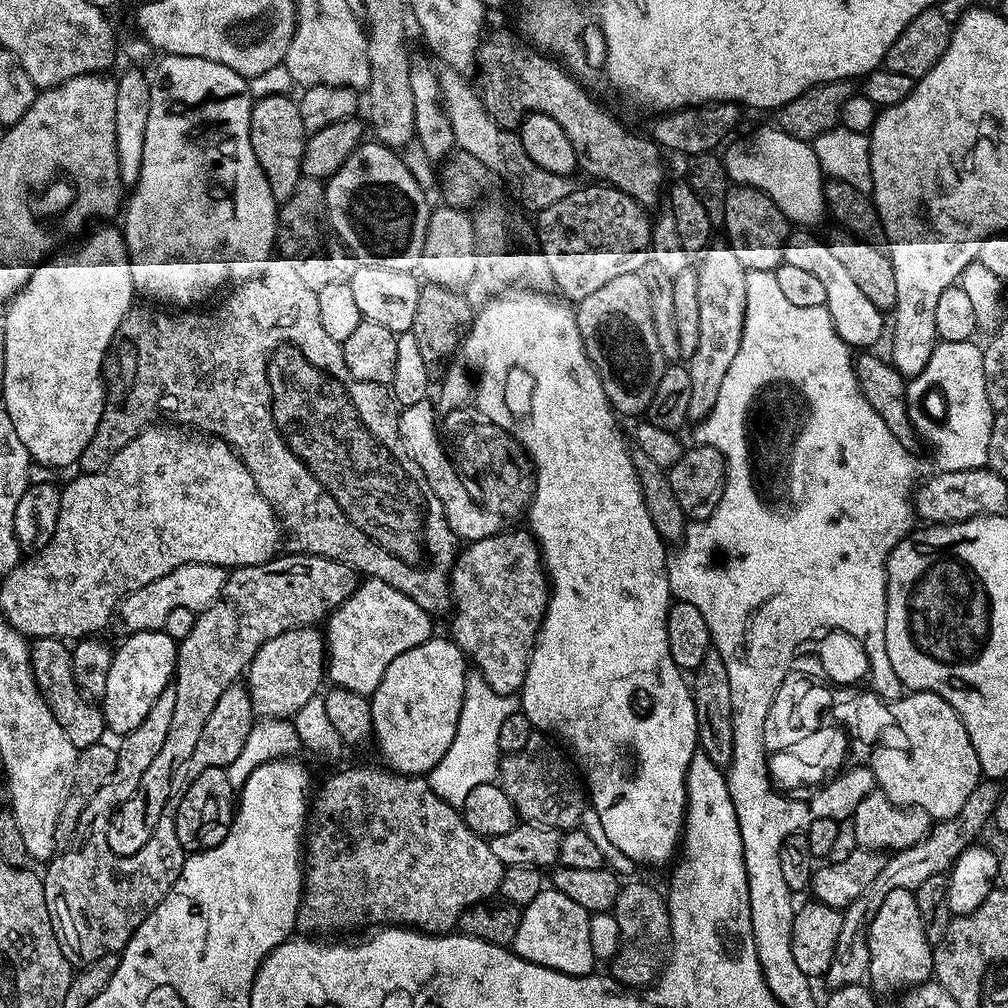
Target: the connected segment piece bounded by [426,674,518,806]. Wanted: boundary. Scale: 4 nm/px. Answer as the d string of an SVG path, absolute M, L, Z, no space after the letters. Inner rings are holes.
M472 674L464 681L464 701L458 730L450 750L427 773L428 784L448 804L462 806L474 786L493 783L498 776L498 730L510 714L518 710L516 696L503 696L492 689L479 674Z

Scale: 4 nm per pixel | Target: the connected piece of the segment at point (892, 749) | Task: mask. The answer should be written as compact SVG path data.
M909 691L907 694L893 699L889 704L892 705L888 708L888 716L882 717L880 724L873 723L870 728L872 736L881 736L880 748L873 750L872 764L870 763L870 772L871 775L876 778L879 791L886 793L886 795L889 796L895 804L900 805L901 808L921 808L922 810L926 810L926 814L931 816L933 821L948 820L954 814L958 814L958 810L962 810L966 798L970 798L970 794L974 794L976 787L982 783L980 767L978 766L978 754L974 750L974 742L970 742L970 734L966 730L962 718L953 710L950 706L950 702L946 702L941 696L933 692Z

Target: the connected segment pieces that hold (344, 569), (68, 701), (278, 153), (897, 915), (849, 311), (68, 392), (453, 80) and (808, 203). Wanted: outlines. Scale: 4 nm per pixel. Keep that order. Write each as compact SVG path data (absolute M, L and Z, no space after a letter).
M277 555L264 564L231 569L228 572L228 581L220 591L220 597L197 615L194 630L190 630L190 634L186 634L186 638L179 641L174 673L174 718L170 722L170 731L166 734L166 743L163 744L162 750L158 750L158 758L150 761L146 774L142 774L142 782L138 782L138 790L134 790L134 794L130 794L130 798L126 798L126 802L116 809L112 822L108 825L110 849L116 854L133 856L138 854L138 850L142 850L142 846L146 846L146 842L150 842L154 826L158 826L158 818L162 818L168 801L173 799L172 779L176 776L176 768L177 772L183 769L186 758L194 754L194 745L202 735L202 726L206 726L206 718L210 718L214 706L218 706L218 698L222 698L224 691L239 681L236 680L239 676L241 679L245 675L248 663L254 658L257 650L267 640L278 638L278 634L286 630L319 625L331 616L335 608L342 606L342 602L346 602L350 594L356 592L358 573L355 568L325 556L284 555Z
M42 636L31 641L28 653L37 684L46 686L46 699L54 718L58 718L58 726L62 726L62 730L66 730L66 734L72 737L77 750L93 743L92 728L101 727L102 712L95 703L78 698L74 683L71 647L63 639L55 636Z
M291 95L266 96L253 103L250 114L250 146L254 146L254 158L258 158L258 166L262 166L262 174L277 205L282 206L292 197L302 178L305 139L300 105Z
M890 890L890 894L878 906L874 922L870 922L868 931L870 946L870 966L867 979L873 989L900 988L907 990L933 979L932 950L933 944L926 938L922 926L922 914L918 914L916 893L910 890Z
M808 230L789 231L788 240L784 243L784 263L790 266L799 266L807 270L809 274L816 275L822 281L822 287L826 289L826 307L830 318L834 322L834 330L849 348L853 350L868 350L880 340L880 335L886 332L886 316L874 306L874 302L867 300L860 287L854 283L851 275L842 267L842 262L834 258L831 247L823 244L816 236L811 236Z
M116 227L100 228L97 232L91 232L92 231L89 231L87 235L83 237L83 240L85 239L84 245L82 245L73 256L64 256L61 260L52 258L47 262L37 264L36 267L32 269L32 273L24 289L17 292L11 300L7 301L5 308L8 309L4 312L2 331L5 334L5 378L2 381L2 387L4 387L2 407L10 414L10 422L14 422L14 430L18 434L18 438L22 438L22 446L26 446L29 457L31 457L35 463L53 470L68 468L71 464L73 467L73 465L79 461L82 450L86 450L90 438L94 438L94 430L98 430L98 422L102 418L106 403L104 380L100 377L100 371L104 368L104 355L110 352L114 341L117 339L122 322L128 316L128 311L134 306L132 296L134 297L136 287L130 274L128 247L124 245L123 231L121 231L119 227Z
M441 67L438 72L440 85L442 86L442 98L446 106L446 114L450 118L450 126L454 126L454 138L456 147L476 158L488 166L496 178L508 180L512 192L532 211L539 214L554 202L562 202L566 194L570 194L574 187L572 176L562 174L550 174L550 170L544 170L526 154L519 135L515 131L500 127L484 108L484 102L480 99L477 89L467 84L465 73L456 68Z
M778 126L771 127L760 128L741 140L733 139L723 149L722 159L728 179L733 185L751 186L766 193L793 225L812 226L808 224L818 223L820 215L823 217L826 212L825 173L809 141L794 138Z

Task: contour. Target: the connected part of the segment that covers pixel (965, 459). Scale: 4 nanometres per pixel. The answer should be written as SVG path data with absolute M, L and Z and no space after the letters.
M975 342L965 343L937 343L932 351L930 362L918 373L911 377L906 384L906 399L908 402L918 400L918 392L926 388L928 384L938 384L940 388L940 402L942 402L942 414L940 420L932 428L924 428L919 432L921 437L932 436L927 447L932 452L936 451L936 468L942 472L954 470L970 470L971 468L983 468L988 463L988 451L990 450L990 438L992 437L992 407L990 398L986 394L986 374L984 373L984 350Z

